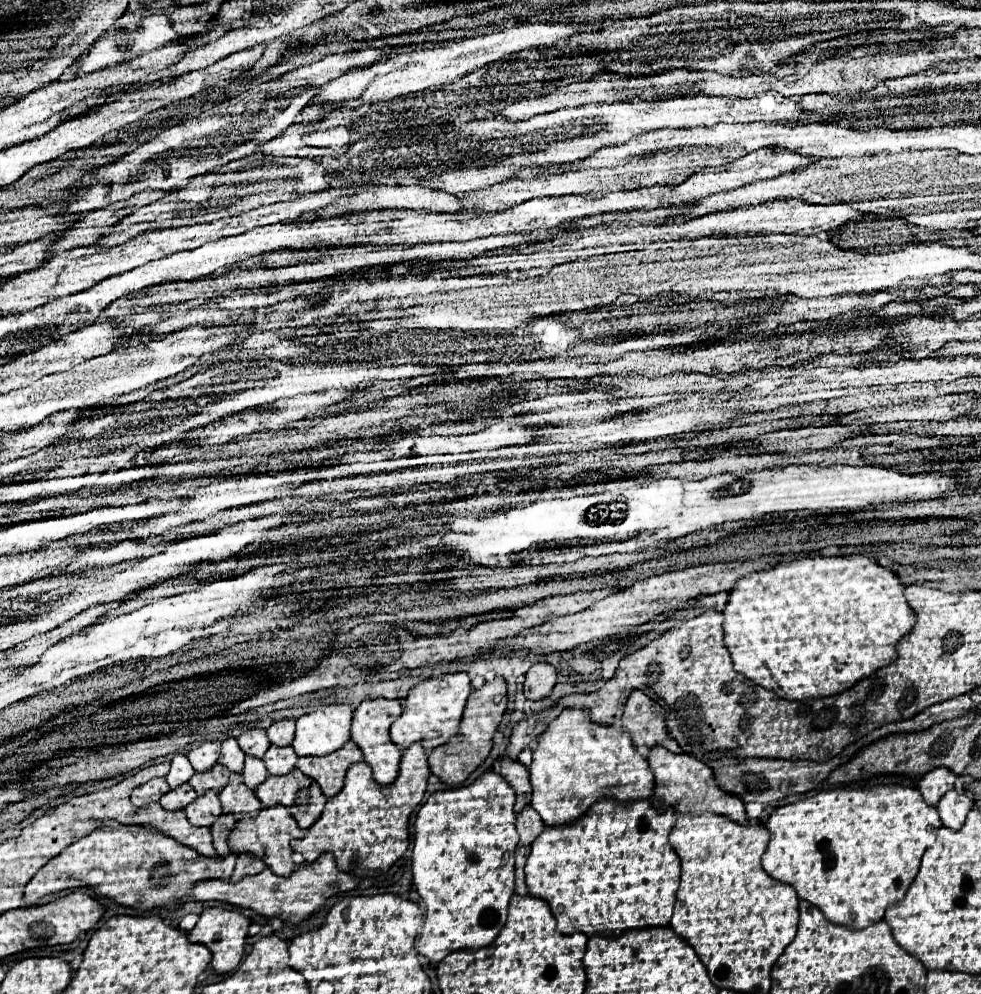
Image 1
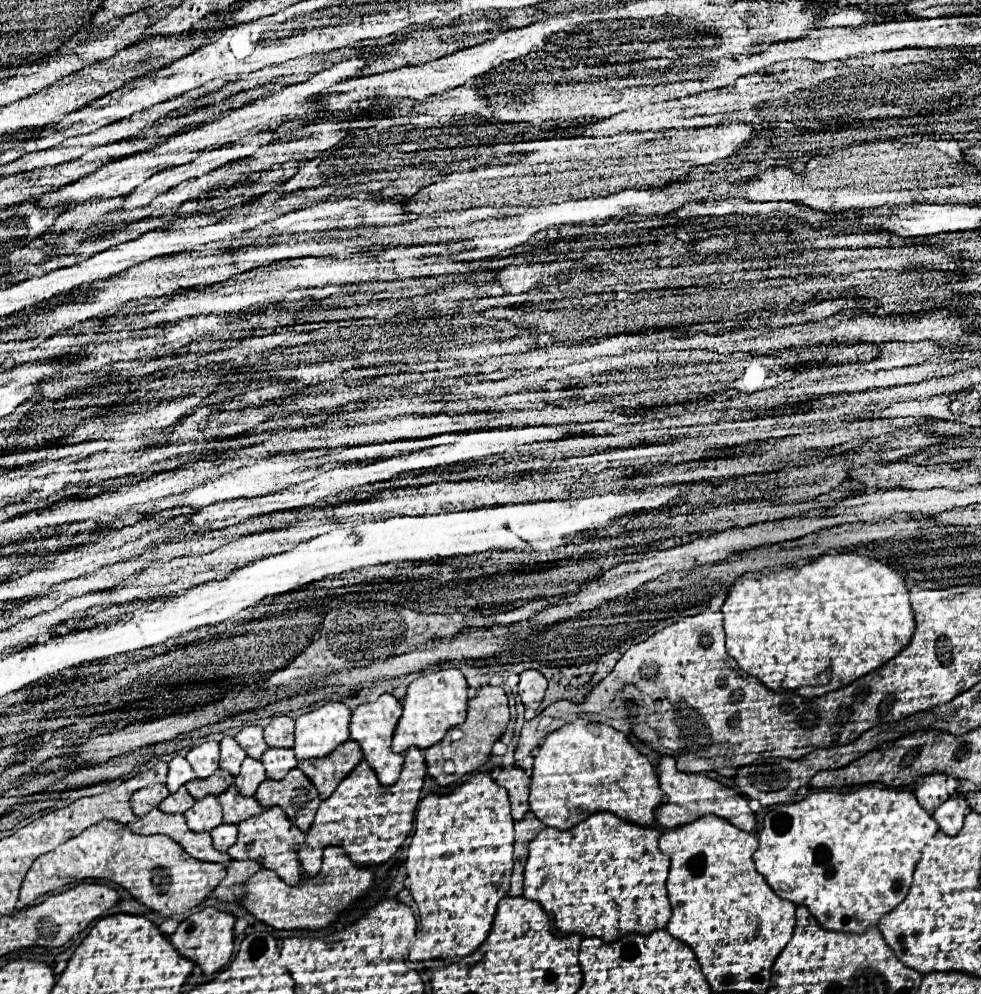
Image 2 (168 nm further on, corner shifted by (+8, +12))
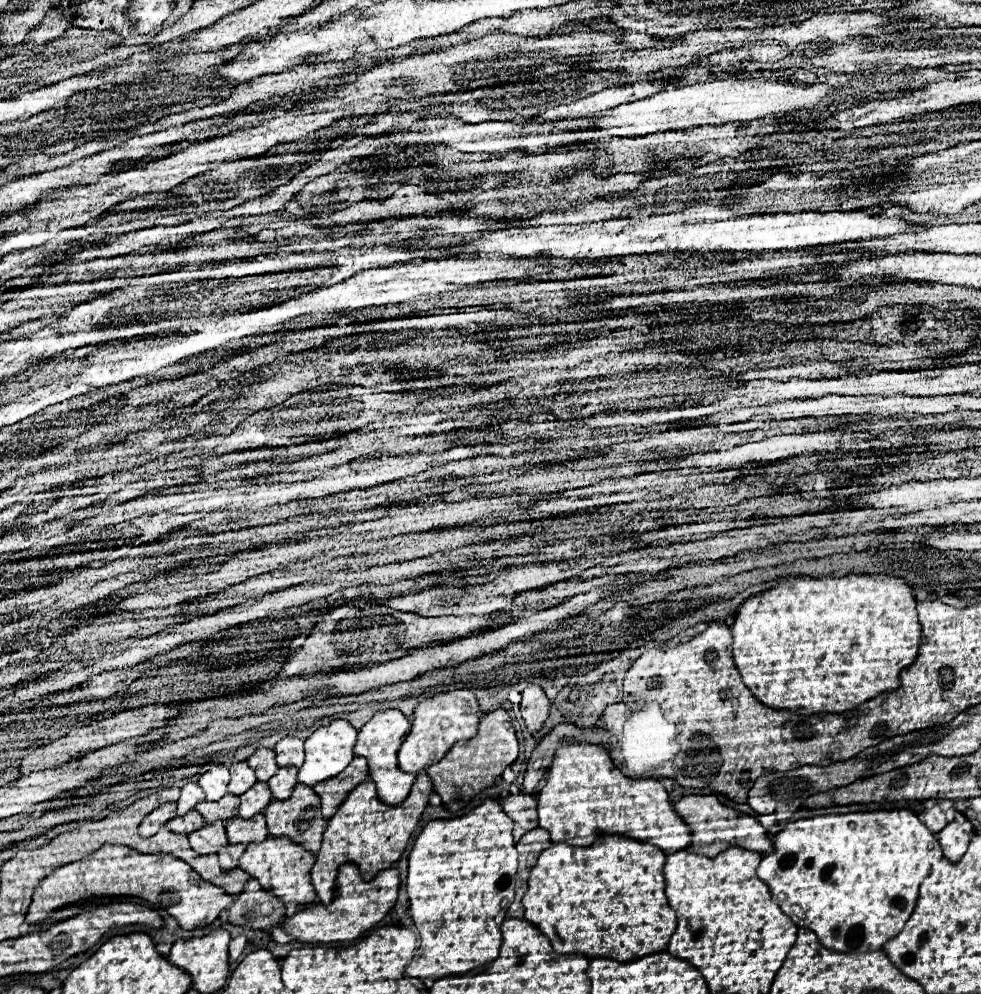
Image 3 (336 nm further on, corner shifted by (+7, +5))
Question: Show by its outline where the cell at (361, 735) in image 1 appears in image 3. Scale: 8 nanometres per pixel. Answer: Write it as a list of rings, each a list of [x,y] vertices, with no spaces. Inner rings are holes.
[[[385,710],[377,712],[361,730],[355,744],[355,754],[367,758],[369,764],[369,776],[377,784],[379,800],[383,800],[389,806],[399,806],[411,792],[411,786],[415,782],[415,774],[401,772],[397,766],[397,752],[405,740],[405,736],[411,732],[411,722],[405,718],[399,710]]]

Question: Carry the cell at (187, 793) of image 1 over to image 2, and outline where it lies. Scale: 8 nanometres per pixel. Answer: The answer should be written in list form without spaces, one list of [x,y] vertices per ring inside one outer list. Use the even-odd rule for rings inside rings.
[[[182,785],[178,789],[178,793],[170,793],[160,805],[158,809],[162,809],[164,813],[184,813],[184,809],[190,809],[194,805],[194,797],[190,797],[190,793],[186,791],[186,787]]]

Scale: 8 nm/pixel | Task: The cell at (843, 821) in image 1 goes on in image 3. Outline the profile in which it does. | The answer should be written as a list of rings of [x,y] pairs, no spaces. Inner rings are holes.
[[[875,810],[853,814],[827,814],[789,822],[775,838],[775,852],[763,856],[757,876],[769,886],[773,902],[797,924],[817,934],[821,946],[833,952],[863,954],[881,950],[911,918],[919,886],[931,866],[943,858],[935,834],[911,810]]]

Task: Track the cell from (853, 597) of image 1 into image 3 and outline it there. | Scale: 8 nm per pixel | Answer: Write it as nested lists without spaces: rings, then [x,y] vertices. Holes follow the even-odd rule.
[[[851,574],[851,576],[843,576],[843,578],[833,578],[833,576],[831,578],[795,578],[795,582],[791,586],[777,586],[777,588],[767,590],[763,594],[751,596],[749,600],[743,602],[739,614],[735,616],[735,622],[731,626],[735,664],[737,664],[737,670],[741,672],[743,682],[753,692],[753,696],[769,708],[791,710],[791,712],[799,712],[801,708],[805,708],[807,716],[829,714],[829,712],[831,714],[839,714],[839,712],[843,714],[843,712],[857,708],[865,700],[871,700],[883,692],[891,692],[891,690],[899,688],[899,674],[901,674],[901,670],[909,668],[915,662],[917,652],[919,652],[919,644],[921,644],[921,624],[919,624],[915,608],[917,608],[917,600],[913,596],[911,586],[897,576]]]

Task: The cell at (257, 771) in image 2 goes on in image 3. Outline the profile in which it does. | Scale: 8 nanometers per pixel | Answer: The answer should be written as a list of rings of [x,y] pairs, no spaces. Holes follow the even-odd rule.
[[[257,782],[255,788],[251,788],[249,792],[245,792],[241,796],[241,808],[239,808],[239,818],[253,818],[255,814],[263,812],[267,808],[267,804],[271,802],[271,790],[267,784],[263,782]]]

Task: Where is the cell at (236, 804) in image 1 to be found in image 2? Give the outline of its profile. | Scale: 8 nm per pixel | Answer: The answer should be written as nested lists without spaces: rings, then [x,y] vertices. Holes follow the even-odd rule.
[[[232,783],[224,793],[218,795],[218,801],[222,805],[222,813],[224,813],[224,823],[234,823],[236,821],[244,821],[246,817],[252,817],[256,813],[262,813],[260,803],[256,801],[256,797],[246,797],[238,791],[236,783]]]

